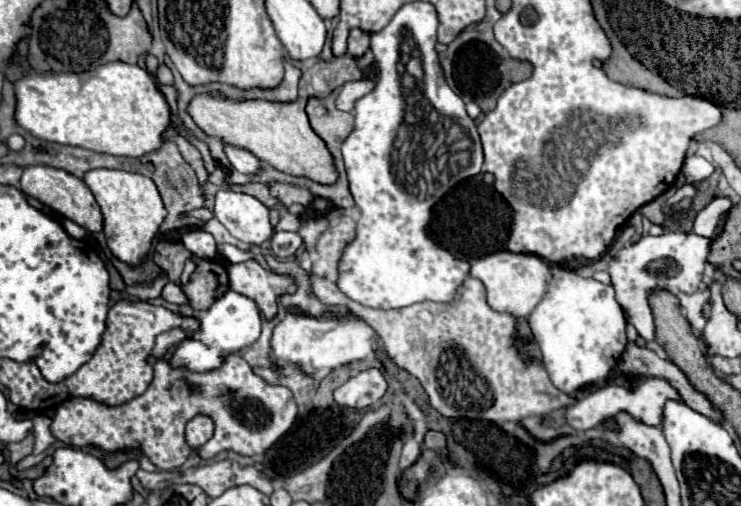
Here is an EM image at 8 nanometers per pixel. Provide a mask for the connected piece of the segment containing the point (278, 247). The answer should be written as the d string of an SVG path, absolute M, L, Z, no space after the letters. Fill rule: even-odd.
M276 232L270 240L270 250L278 258L290 258L302 246L302 238L296 232Z

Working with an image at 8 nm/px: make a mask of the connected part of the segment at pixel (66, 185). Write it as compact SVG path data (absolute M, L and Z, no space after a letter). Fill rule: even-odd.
M26 166L20 178L20 190L36 198L38 202L50 206L54 212L70 218L78 226L86 228L88 232L102 230L102 214L100 214L100 206L96 206L94 194L88 190L88 186L84 186L80 178L68 174L66 170L58 170L52 166Z

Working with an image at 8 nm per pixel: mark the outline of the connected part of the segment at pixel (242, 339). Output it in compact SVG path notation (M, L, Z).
M228 290L200 316L198 330L190 332L182 342L176 344L176 350L168 360L170 368L186 368L190 372L216 370L224 364L226 356L254 344L260 336L260 326L262 326L262 318L256 302L244 298L242 294L236 294L234 290Z

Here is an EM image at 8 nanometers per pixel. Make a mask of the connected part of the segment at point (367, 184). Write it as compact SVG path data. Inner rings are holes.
M408 2L382 32L370 36L370 50L380 70L378 82L370 94L356 102L354 128L342 144L348 190L354 198L354 206L360 210L360 218L356 222L354 240L346 244L340 254L336 286L344 296L368 308L398 310L426 300L450 302L458 286L470 274L470 264L454 258L446 248L436 244L428 232L432 208L458 182L480 174L484 162L476 122L466 114L462 98L446 84L438 62L434 50L436 28L438 16L430 2Z

